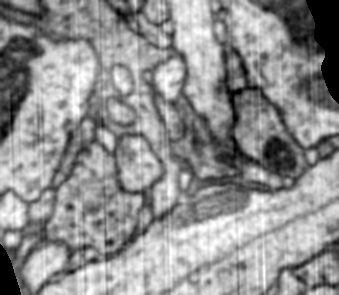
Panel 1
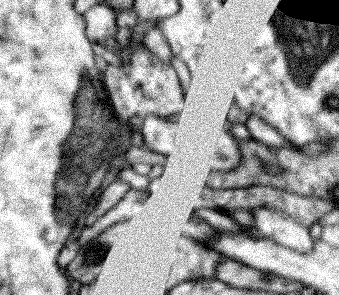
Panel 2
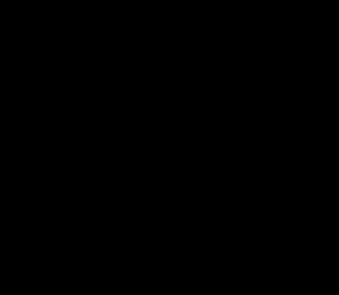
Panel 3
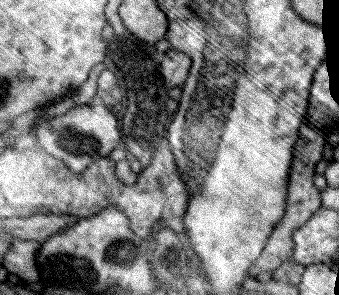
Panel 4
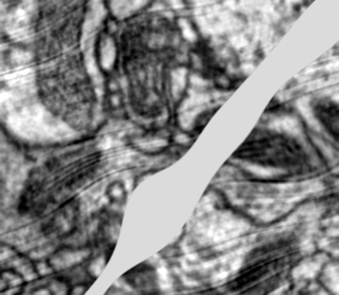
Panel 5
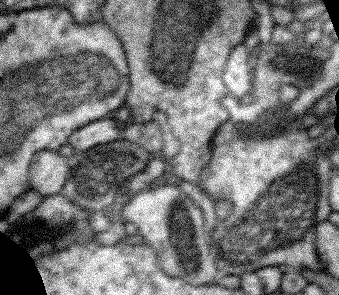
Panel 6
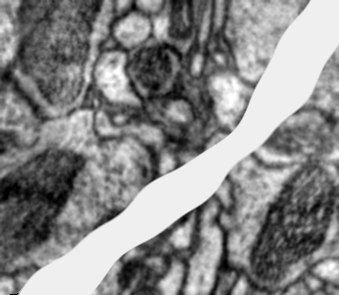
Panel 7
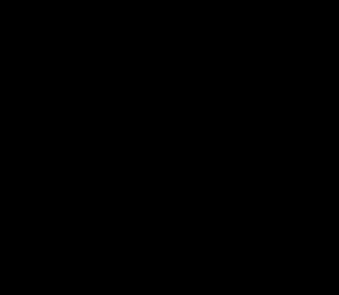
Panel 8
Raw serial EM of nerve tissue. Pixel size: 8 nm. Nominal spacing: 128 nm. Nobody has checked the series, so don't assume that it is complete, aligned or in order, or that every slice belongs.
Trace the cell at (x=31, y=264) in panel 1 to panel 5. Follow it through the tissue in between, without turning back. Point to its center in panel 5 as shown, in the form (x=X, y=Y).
(x=107, y=50)

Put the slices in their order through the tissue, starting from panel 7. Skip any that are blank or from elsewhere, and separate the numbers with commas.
7, 6, 5, 4, 2, 1

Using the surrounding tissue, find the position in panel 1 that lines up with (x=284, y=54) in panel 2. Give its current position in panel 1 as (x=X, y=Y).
(x=13, y=115)

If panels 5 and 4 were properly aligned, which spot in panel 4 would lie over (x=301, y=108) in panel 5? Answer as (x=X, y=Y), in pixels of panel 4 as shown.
(x=9, y=106)

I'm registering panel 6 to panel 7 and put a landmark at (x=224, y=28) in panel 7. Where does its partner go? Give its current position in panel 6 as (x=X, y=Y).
(x=105, y=256)

